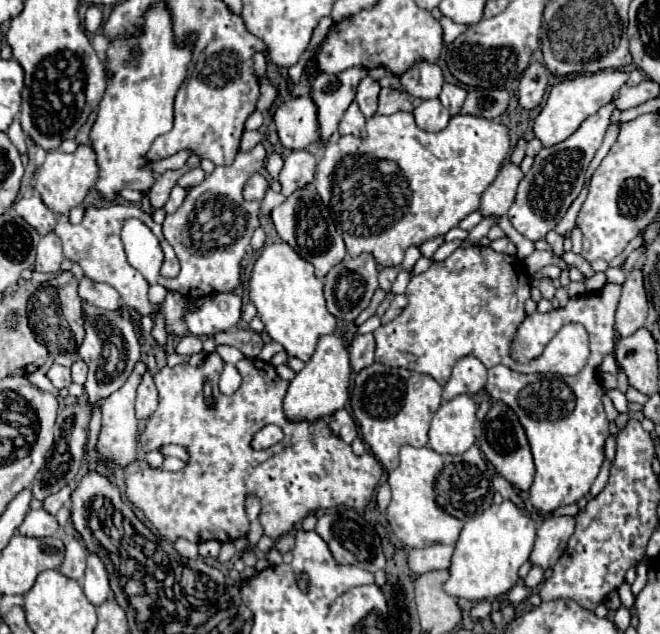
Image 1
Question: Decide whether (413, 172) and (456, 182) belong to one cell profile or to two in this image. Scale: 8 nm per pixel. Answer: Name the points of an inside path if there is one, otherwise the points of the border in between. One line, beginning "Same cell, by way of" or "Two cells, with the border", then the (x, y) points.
Same cell, by way of (433, 174)

